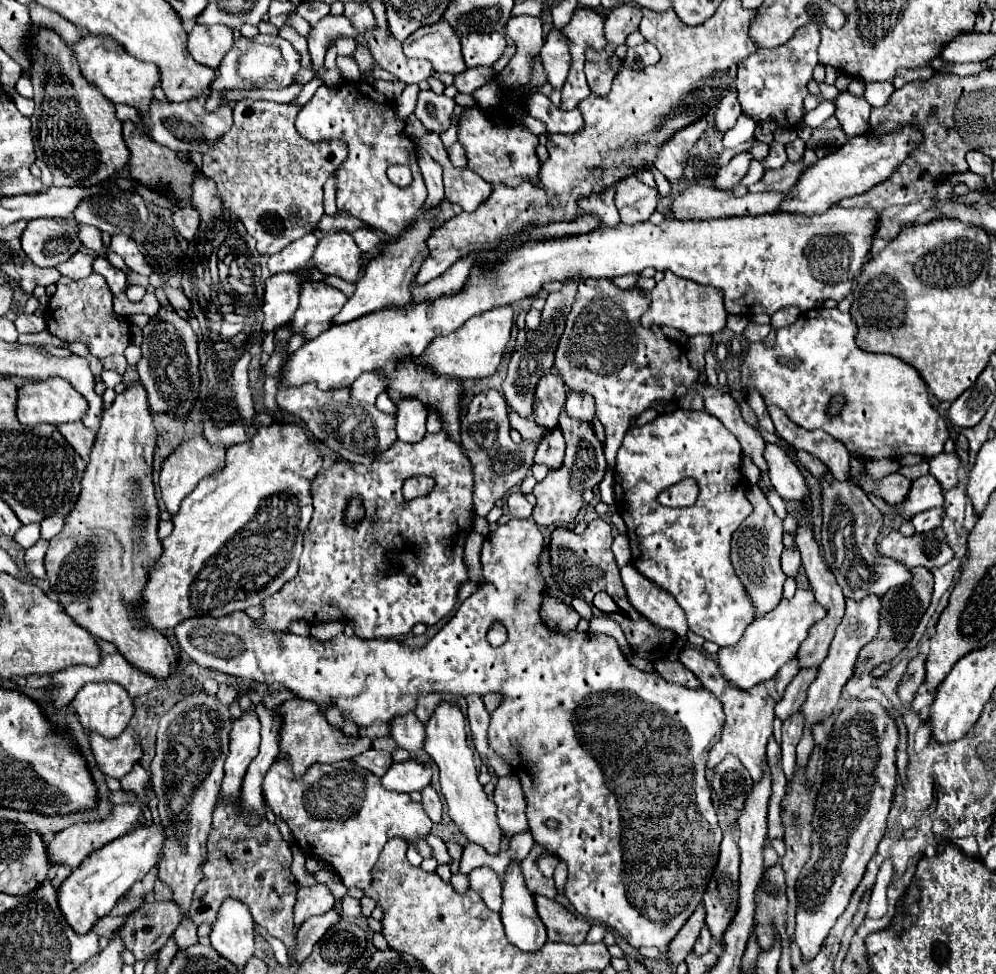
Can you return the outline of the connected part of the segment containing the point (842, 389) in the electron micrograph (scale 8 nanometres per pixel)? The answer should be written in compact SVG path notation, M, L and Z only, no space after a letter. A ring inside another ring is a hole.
M818 307L800 313L796 323L776 331L776 339L772 345L764 341L750 343L746 353L742 353L740 383L744 389L756 389L764 397L766 405L780 407L802 429L826 431L828 435L844 443L852 457L860 457L860 461L870 461L870 459L898 461L902 455L908 453L934 457L944 449L944 443L948 439L948 427L944 419L938 415L938 411L932 407L928 387L920 377L920 373L902 359L896 359L894 355L872 355L862 351L856 345L856 323L852 321L850 313L842 313L838 307L834 309ZM778 357L800 359L802 365L790 369L786 365L778 365ZM836 393L842 393L846 397L846 405L842 413L832 419L826 415L826 409L828 401Z

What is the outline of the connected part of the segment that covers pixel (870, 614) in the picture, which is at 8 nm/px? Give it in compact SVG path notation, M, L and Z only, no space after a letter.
M864 597L864 601L852 601L846 599L846 613L836 629L836 635L832 639L828 657L822 661L822 665L818 667L818 675L812 681L812 685L808 687L808 699L802 705L802 713L804 713L804 723L806 727L812 727L816 723L826 721L836 705L840 703L840 693L844 689L844 685L848 683L848 679L854 675L854 663L858 657L858 651L872 641L872 637L876 637L876 629L878 629L878 611L880 611L880 601L878 597Z

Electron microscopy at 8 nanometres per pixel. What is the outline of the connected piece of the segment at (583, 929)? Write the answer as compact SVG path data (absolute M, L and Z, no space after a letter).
M536 895L534 901L536 901L536 911L542 923L546 925L550 941L562 941L562 943L582 943L584 941L590 929L590 923L586 919L578 919L556 899Z

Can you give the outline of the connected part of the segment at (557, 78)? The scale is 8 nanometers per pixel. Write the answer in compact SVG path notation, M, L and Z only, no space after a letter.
M560 31L548 33L548 39L542 47L540 57L544 61L544 71L546 71L552 87L562 89L568 69L570 69L570 53L568 53L568 43L562 39Z

